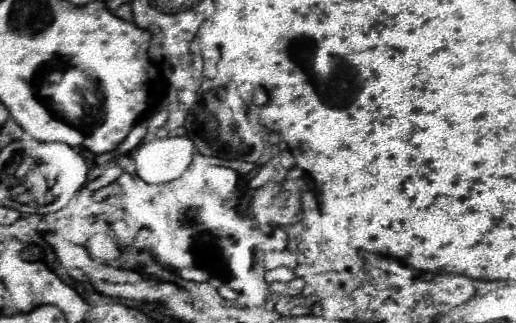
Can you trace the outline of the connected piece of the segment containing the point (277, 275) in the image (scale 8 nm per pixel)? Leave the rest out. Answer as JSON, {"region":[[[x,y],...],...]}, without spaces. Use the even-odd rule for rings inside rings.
{"region":[[[276,267],[276,269],[266,271],[266,281],[268,283],[272,283],[272,281],[290,281],[290,279],[294,279],[294,273],[288,267]]]}

